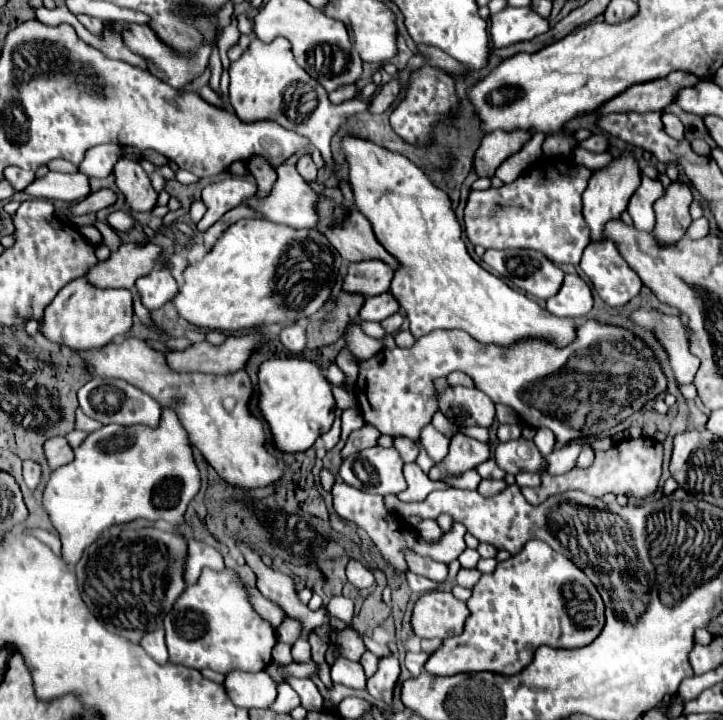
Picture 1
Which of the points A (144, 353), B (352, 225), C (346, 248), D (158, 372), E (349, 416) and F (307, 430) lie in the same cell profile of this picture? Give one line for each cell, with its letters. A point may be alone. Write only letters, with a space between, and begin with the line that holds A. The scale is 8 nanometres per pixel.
A D
B C
E
F

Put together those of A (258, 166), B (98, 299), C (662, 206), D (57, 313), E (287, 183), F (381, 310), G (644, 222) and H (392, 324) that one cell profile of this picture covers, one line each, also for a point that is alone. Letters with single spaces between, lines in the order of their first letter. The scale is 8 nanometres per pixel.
A
B D
C
E
F
G
H

